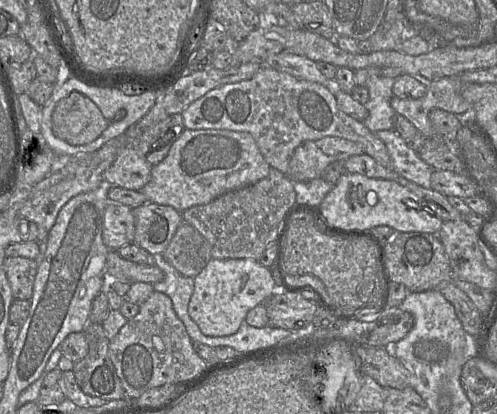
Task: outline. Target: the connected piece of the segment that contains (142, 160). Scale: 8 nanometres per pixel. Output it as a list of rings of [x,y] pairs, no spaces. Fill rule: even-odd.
[[[125,148],[104,172],[103,184],[141,191],[151,178],[152,167],[146,155],[133,148]]]

